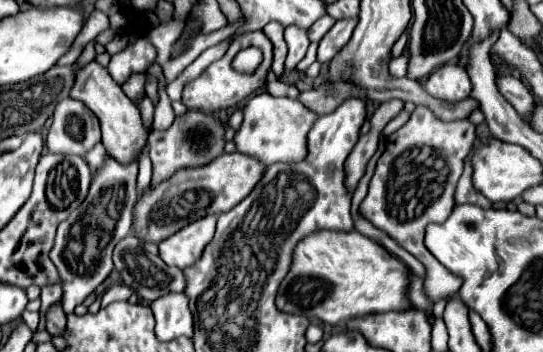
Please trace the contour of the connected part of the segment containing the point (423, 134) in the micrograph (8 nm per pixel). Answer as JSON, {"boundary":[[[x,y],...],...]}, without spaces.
{"boundary":[[[417,106],[409,122],[385,138],[385,152],[377,160],[361,214],[401,248],[411,252],[425,266],[423,290],[431,302],[445,300],[461,288],[459,276],[451,274],[423,244],[425,228],[431,222],[445,222],[455,208],[453,192],[463,174],[463,160],[475,142],[475,126],[469,120],[443,122],[427,106]]]}

